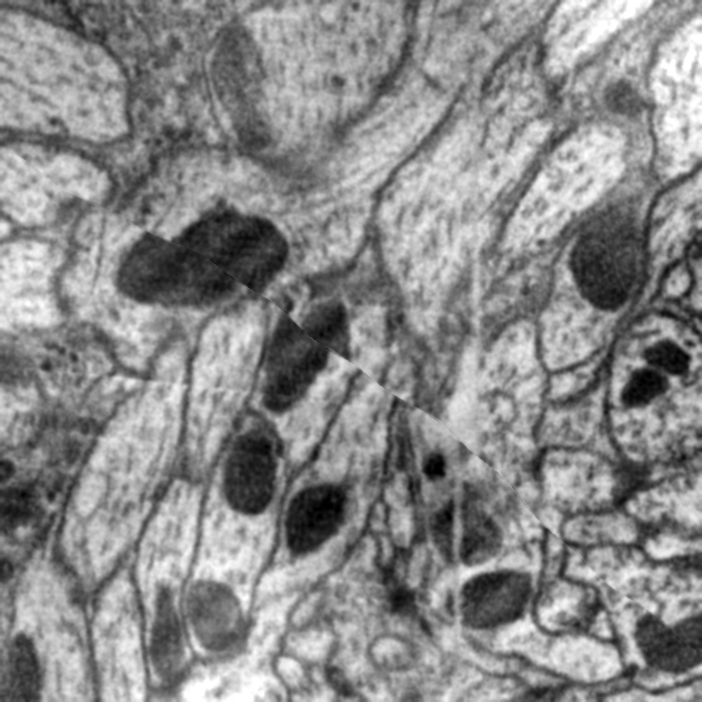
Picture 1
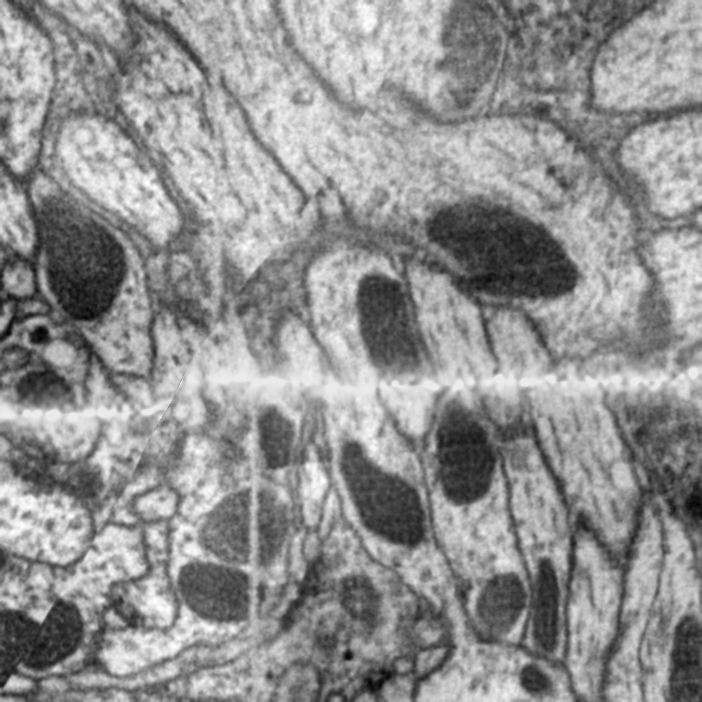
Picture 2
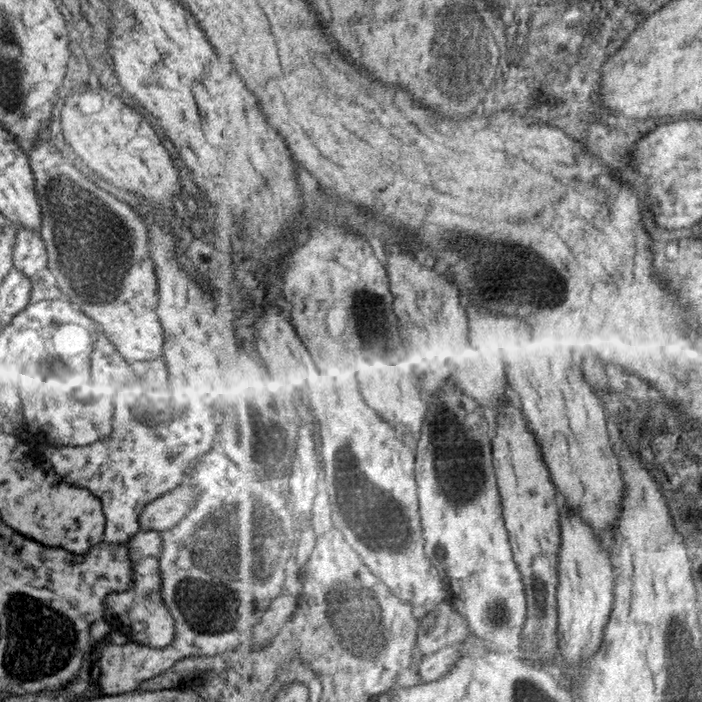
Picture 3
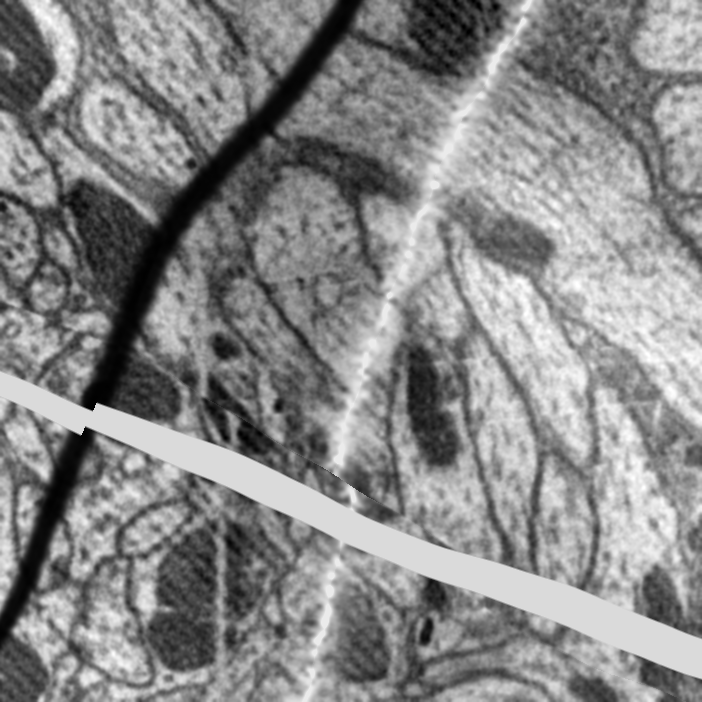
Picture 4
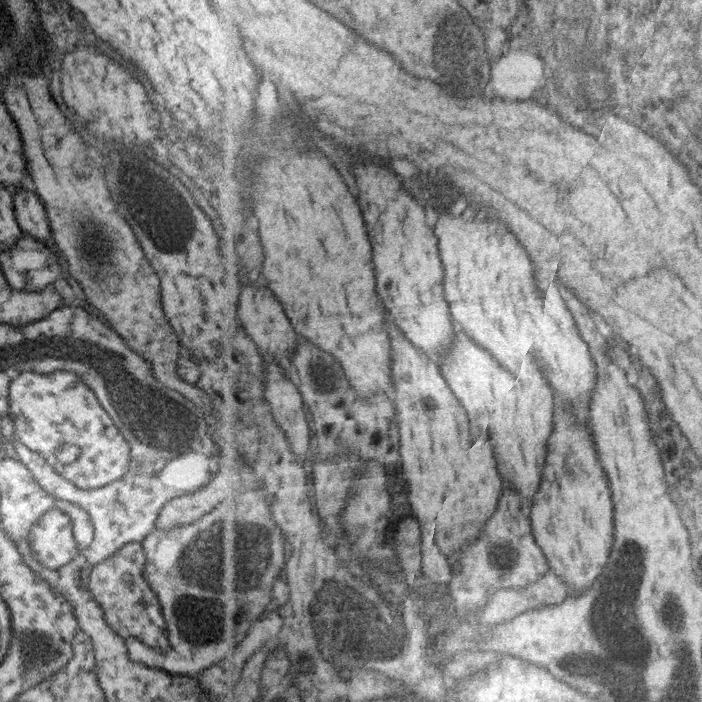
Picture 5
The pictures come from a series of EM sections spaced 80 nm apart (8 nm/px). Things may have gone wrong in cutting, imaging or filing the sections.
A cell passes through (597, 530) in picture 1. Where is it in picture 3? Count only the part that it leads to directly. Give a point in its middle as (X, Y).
(161, 515)

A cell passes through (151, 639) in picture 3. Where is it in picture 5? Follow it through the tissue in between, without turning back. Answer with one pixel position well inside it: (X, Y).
(129, 606)

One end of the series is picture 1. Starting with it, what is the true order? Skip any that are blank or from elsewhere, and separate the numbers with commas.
1, 2, 3, 4, 5

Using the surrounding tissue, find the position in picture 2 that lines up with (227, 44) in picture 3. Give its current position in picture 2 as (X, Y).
(219, 58)

